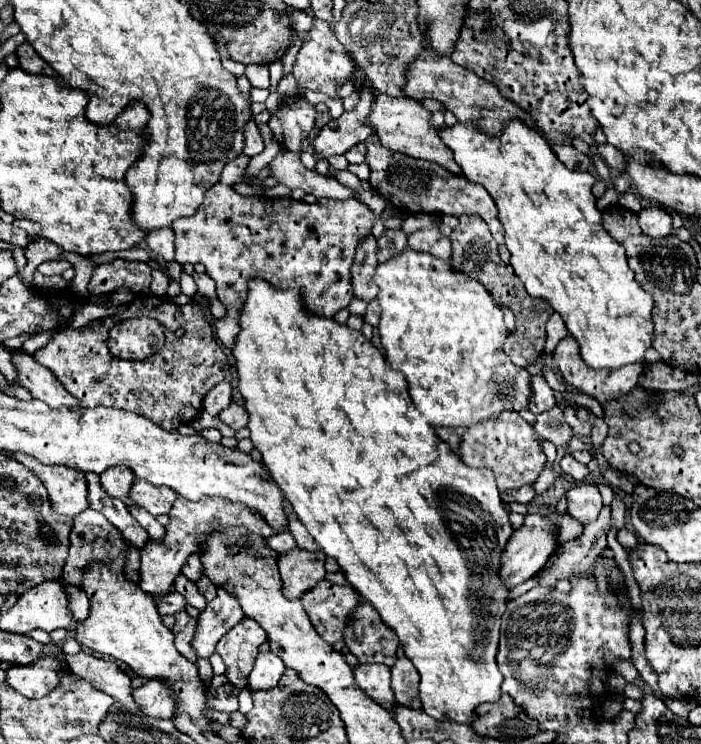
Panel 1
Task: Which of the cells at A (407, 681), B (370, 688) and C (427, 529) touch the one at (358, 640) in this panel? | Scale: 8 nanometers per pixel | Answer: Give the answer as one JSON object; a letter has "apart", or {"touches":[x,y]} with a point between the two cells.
{"A":{"touches":[396,658]},"B":{"touches":[376,663]},"C":{"touches":[383,620]}}

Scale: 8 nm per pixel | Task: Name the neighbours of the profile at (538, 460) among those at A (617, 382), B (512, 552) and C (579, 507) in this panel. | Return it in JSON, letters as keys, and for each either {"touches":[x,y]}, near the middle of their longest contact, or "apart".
{"A":"apart","B":"apart","C":"apart"}

